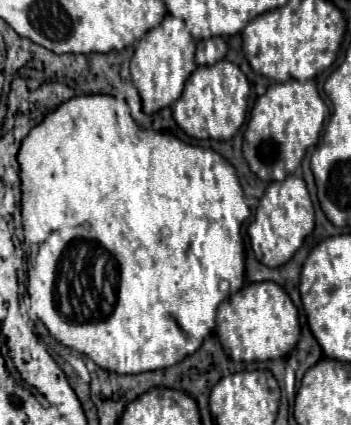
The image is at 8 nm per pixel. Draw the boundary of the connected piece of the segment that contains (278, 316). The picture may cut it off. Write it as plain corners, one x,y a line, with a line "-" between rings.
248,282
242,290
220,302
216,336
224,352
236,362
284,358
300,338
298,310
276,282

